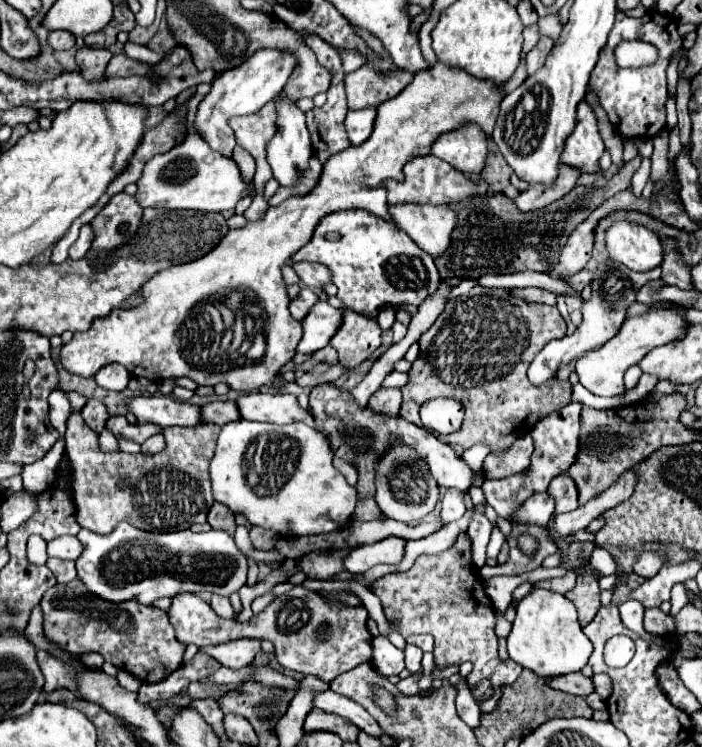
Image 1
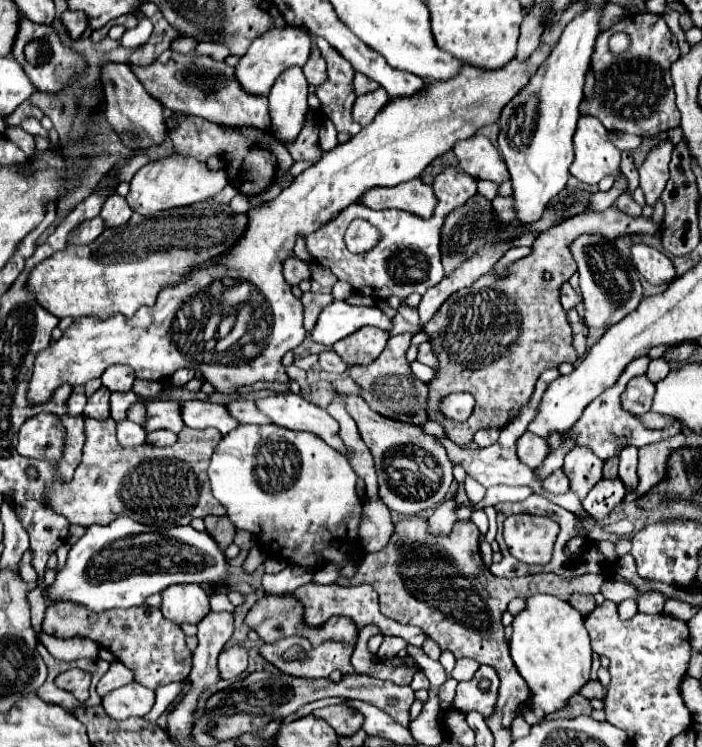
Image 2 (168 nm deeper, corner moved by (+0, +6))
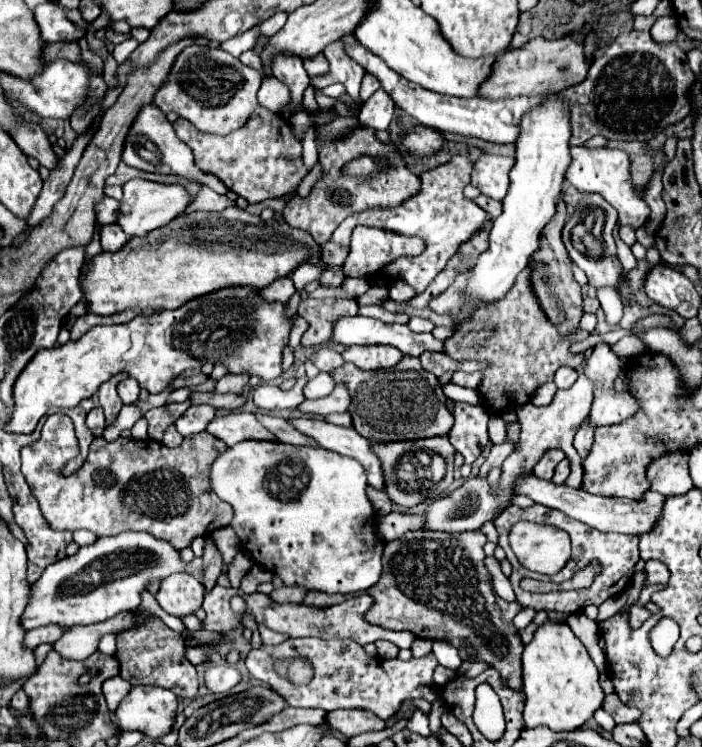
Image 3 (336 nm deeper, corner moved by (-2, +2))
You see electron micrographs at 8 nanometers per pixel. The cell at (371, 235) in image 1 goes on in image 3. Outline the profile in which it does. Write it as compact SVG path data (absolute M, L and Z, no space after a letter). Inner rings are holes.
M456 155L448 163L430 169L420 175L420 185L422 191L418 191L410 201L404 201L398 207L390 209L366 209L362 213L354 213L346 217L340 227L334 231L332 241L338 245L348 245L354 227L366 225L366 227L380 227L388 229L394 233L402 233L408 237L422 237L426 241L426 251L418 257L400 257L398 261L386 265L382 273L386 273L384 281L396 281L402 279L408 285L416 289L416 293L422 293L432 279L444 269L448 259L458 251L462 243L466 243L476 231L480 231L488 221L488 213L480 209L474 201L464 197L464 187L470 183L470 173L472 173L472 163L470 159Z

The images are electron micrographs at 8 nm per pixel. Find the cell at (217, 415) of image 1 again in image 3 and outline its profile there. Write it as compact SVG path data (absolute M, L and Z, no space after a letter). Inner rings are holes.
M258 413L258 421L268 431L272 431L282 443L292 443L292 445L302 445L302 447L320 447L320 445L316 445L316 441L310 441L310 437L298 433L298 429L294 429L294 425L290 425L290 421L284 421L284 419L278 419L272 415L264 415L264 413Z

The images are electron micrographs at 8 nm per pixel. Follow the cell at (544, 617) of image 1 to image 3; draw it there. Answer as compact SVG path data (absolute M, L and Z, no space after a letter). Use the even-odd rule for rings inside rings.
M546 623L536 633L532 643L526 645L522 653L522 665L524 665L524 695L526 696L523 710L525 727L534 728L539 725L548 725L552 731L576 731L582 727L590 717L594 717L594 711L602 707L604 691L598 685L598 669L594 661L590 659L586 647L582 641L572 633L572 629L566 623Z

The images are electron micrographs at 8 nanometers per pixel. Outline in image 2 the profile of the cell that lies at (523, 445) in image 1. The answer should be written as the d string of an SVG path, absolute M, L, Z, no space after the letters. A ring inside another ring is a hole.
M518 439L516 441L516 455L528 467L538 467L548 453L548 445L544 439Z

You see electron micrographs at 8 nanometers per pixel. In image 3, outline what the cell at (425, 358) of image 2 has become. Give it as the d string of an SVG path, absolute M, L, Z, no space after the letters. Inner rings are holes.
M456 371L456 373L452 373L452 383L476 391L480 387L480 383L482 383L482 373L462 373L462 371Z

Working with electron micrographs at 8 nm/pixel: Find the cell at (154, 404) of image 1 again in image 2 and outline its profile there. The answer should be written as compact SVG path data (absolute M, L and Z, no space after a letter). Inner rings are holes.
M180 401L182 409L182 419L184 425L192 427L192 429L208 429L208 427L216 427L222 435L230 433L232 429L236 429L240 423L234 421L226 407L220 403L212 403L212 401Z

